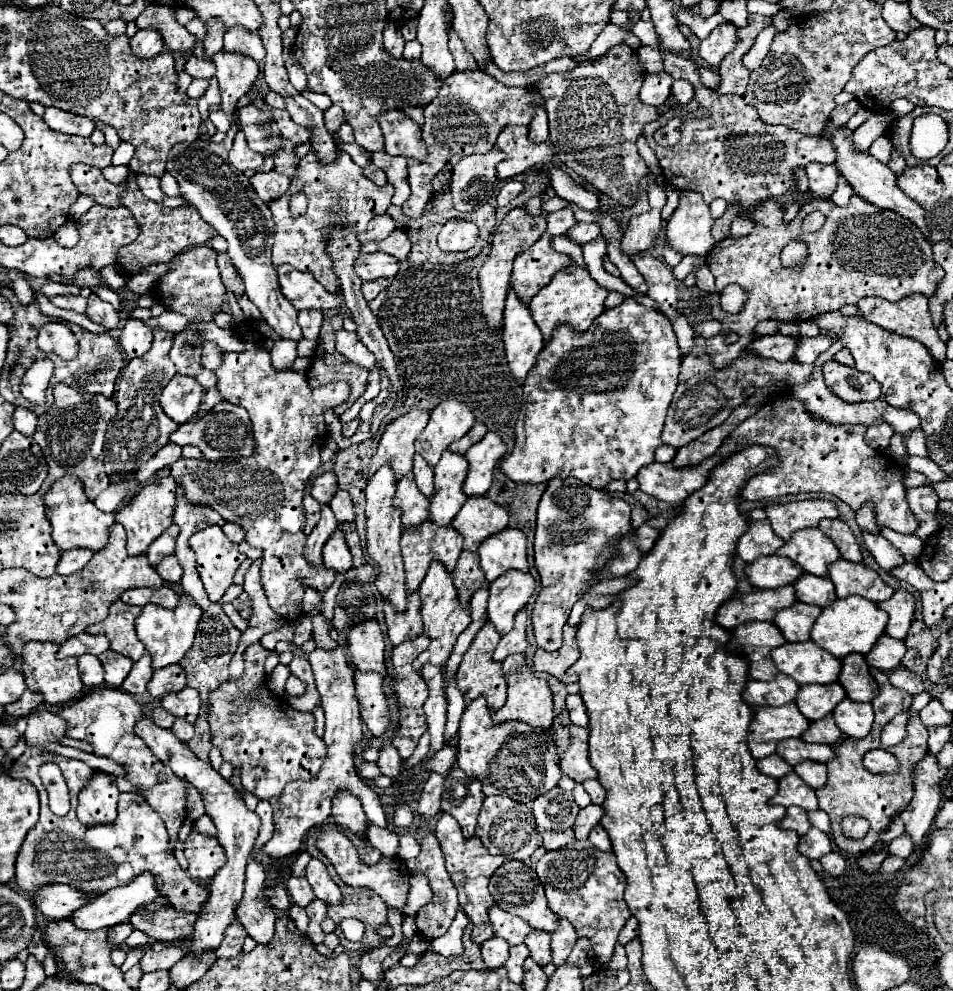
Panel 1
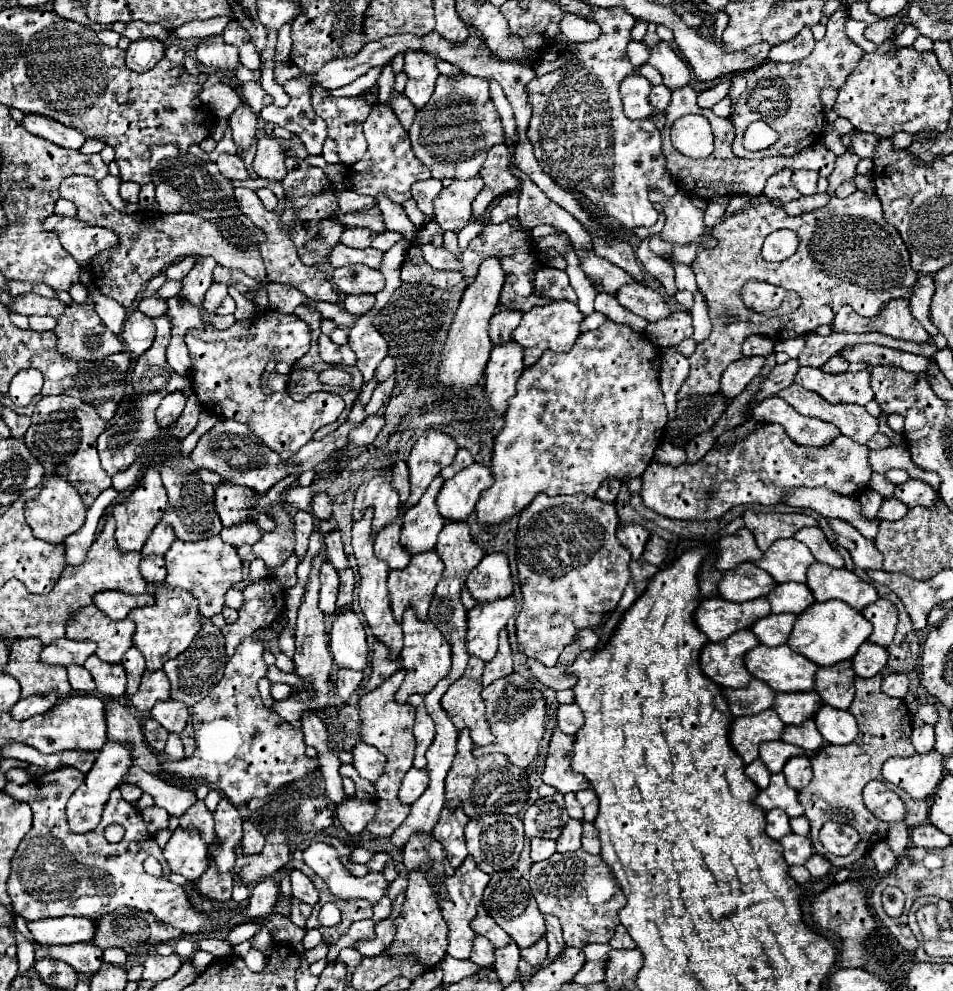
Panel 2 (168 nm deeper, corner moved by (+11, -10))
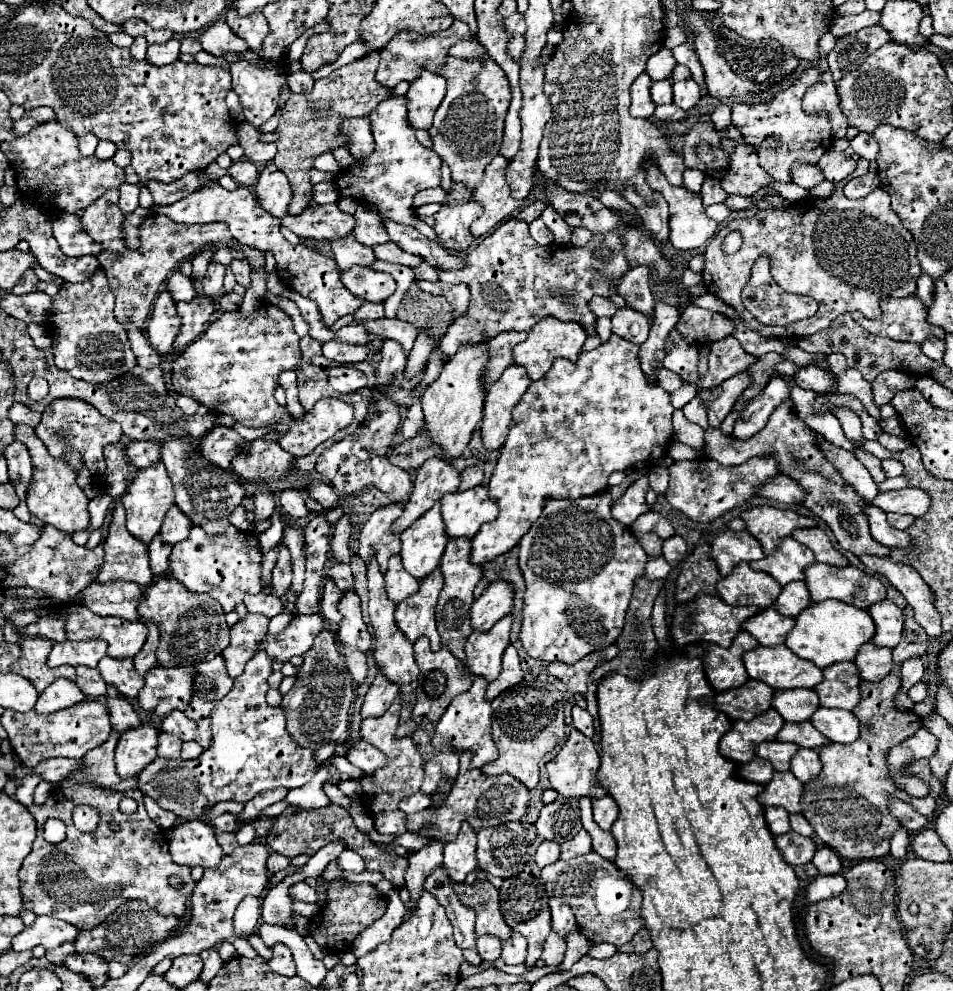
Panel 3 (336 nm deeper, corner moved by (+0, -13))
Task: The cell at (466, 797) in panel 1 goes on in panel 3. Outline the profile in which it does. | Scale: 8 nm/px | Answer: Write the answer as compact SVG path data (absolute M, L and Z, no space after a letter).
M464 821L460 833L454 841L444 845L444 865L448 867L448 875L456 883L464 883L466 875L478 867L476 859L476 831Z

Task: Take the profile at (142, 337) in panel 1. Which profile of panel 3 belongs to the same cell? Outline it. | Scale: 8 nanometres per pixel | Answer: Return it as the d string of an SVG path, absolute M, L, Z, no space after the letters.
M162 291L160 297L154 301L152 315L148 317L148 325L146 325L146 335L150 345L160 355L166 355L174 343L178 327L180 327L180 319L176 315L176 305L172 297L166 291Z

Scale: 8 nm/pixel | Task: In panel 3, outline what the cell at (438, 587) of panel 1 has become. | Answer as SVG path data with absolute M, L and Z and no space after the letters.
M420 637L416 643L414 643L414 655L416 655L416 663L418 663L418 669L420 669L420 675L418 675L418 687L416 687L416 705L412 709L412 719L416 723L420 723L422 715L428 715L430 719L440 719L440 715L446 711L448 703L468 691L468 687L472 685L472 675L468 675L468 671L464 669L464 663L460 659L456 659L448 647L440 647L438 651L432 651L430 649L430 641L426 637Z

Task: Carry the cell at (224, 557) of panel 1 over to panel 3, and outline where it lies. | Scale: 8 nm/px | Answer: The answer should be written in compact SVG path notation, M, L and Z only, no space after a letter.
M194 525L188 539L174 545L170 573L174 579L184 583L188 591L208 593L222 605L224 613L230 613L246 593L262 591L260 561L262 551L258 547L258 539L250 531L240 531L230 525L228 531L220 535L206 535L200 527Z

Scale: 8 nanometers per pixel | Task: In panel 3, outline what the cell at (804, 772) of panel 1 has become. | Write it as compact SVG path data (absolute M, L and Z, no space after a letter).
M800 749L794 757L792 757L792 765L790 765L790 771L802 781L802 783L808 783L812 779L816 779L822 771L822 763L818 759L818 751L814 749Z

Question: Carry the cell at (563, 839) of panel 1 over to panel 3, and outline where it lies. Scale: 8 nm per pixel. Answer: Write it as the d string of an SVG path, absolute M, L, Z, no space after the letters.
M544 841L536 851L536 865L542 869L546 865L552 865L560 859L560 845L552 841Z

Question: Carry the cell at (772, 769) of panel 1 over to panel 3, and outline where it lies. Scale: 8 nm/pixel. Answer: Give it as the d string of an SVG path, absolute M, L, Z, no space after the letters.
M756 757L752 763L740 765L740 767L738 767L738 773L740 773L742 779L746 779L746 781L766 785L766 783L772 779L772 775L774 775L774 767L772 767L772 763L768 763L766 759Z

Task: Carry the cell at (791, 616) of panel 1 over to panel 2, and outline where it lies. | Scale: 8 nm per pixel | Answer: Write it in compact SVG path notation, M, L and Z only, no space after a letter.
M769 614L769 616L753 622L751 632L765 646L779 646L779 644L787 642L787 638L793 630L795 618L797 618L795 614Z

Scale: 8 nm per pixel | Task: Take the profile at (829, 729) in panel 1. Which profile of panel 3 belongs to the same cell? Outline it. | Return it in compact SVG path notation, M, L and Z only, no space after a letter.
M810 721L786 723L780 729L778 739L780 741L792 741L792 743L796 743L800 747L808 747L808 749L820 749L826 745L826 737L820 735L820 731Z

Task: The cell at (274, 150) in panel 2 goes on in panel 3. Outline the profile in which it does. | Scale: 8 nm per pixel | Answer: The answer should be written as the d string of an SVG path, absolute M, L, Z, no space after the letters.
M272 161L266 163L264 171L260 173L256 185L256 197L260 199L262 207L274 217L286 215L288 203L292 201L292 185L288 177Z

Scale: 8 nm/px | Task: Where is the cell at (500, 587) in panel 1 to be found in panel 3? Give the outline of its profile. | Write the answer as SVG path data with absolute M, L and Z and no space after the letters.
M506 615L488 631L472 631L464 647L468 659L466 669L470 673L482 675L488 681L494 681L496 675L500 675L502 655L510 643L510 627L512 615Z

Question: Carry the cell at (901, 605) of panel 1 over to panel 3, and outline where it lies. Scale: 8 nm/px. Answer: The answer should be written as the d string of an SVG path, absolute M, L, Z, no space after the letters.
M886 599L872 605L868 611L876 625L876 635L872 637L872 643L878 647L894 649L902 637L902 625L904 625L902 609Z

